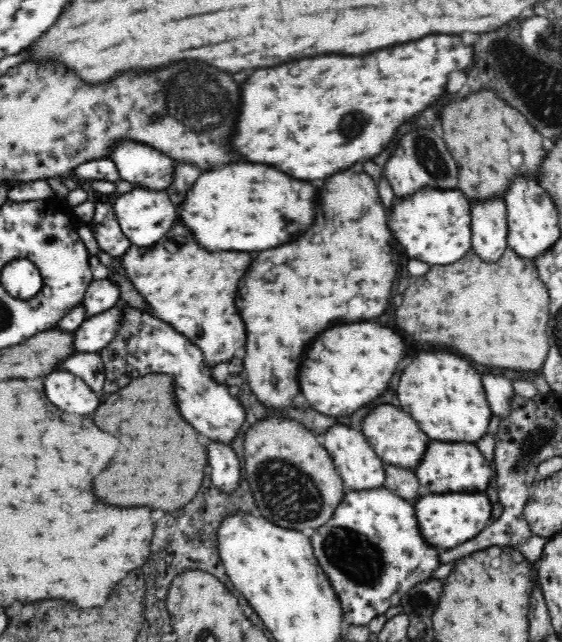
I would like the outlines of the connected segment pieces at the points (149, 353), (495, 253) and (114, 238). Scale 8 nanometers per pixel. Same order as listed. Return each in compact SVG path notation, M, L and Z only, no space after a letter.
M125 301L119 302L126 309L124 324L120 332L114 336L114 340L103 348L100 352L105 366L104 390L106 392L116 392L124 388L130 380L150 373L166 373L173 375L176 380L176 396L178 396L178 406L182 416L206 438L212 442L220 442L229 446L238 438L242 432L242 426L246 422L246 409L242 406L238 398L234 398L228 391L228 384L225 381L218 382L212 376L211 368L204 362L203 352L188 340L181 332L176 332L168 323L152 315L150 312L144 313L134 307L130 307Z
M490 198L472 202L471 250L482 262L498 262L507 249L508 217L504 200Z
M101 199L94 205L94 213L89 222L84 222L87 226L89 226L90 232L96 240L99 248L111 254L113 257L121 257L123 254L126 254L126 250L130 248L131 242L128 237L124 235L122 227L120 227L120 223L118 222L114 205L111 203L107 203L102 201Z

